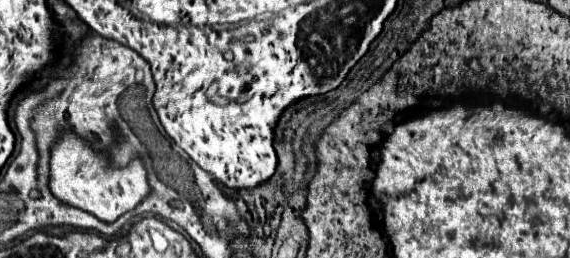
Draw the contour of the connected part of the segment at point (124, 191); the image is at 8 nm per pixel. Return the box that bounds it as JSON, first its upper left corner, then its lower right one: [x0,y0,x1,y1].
[51,131,147,223]

